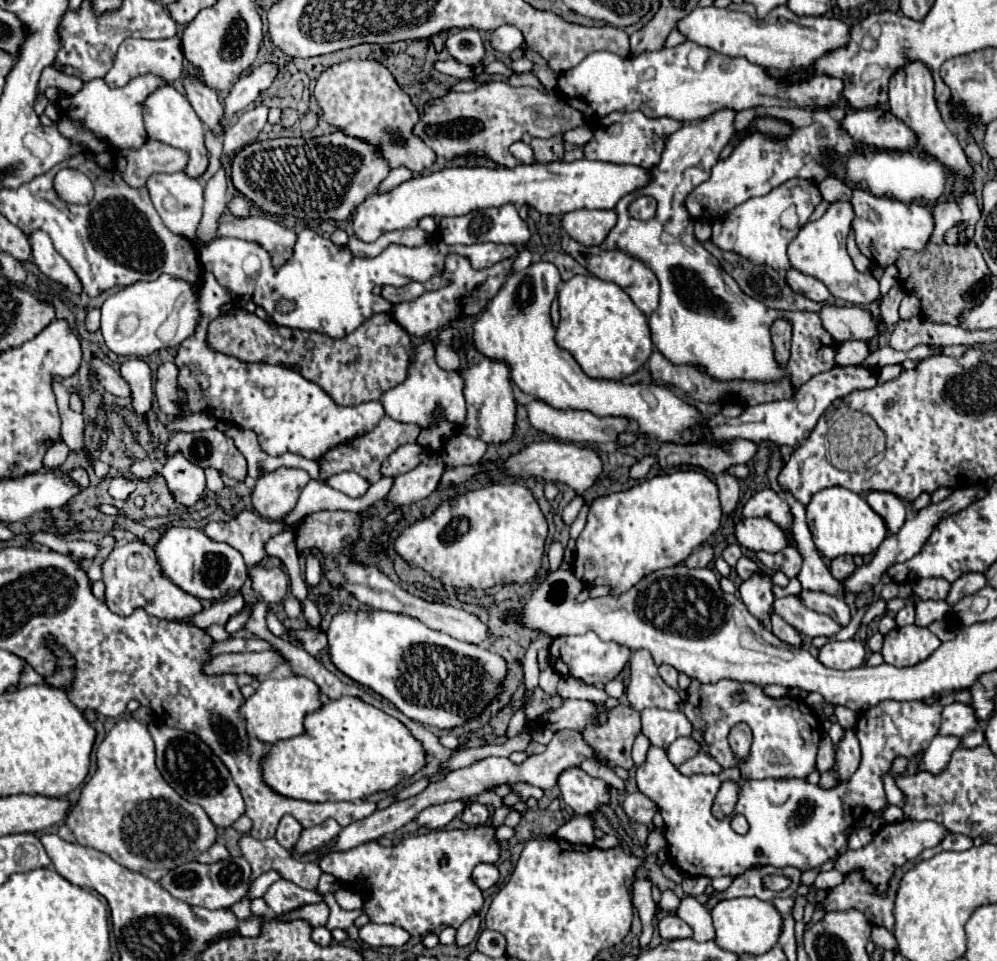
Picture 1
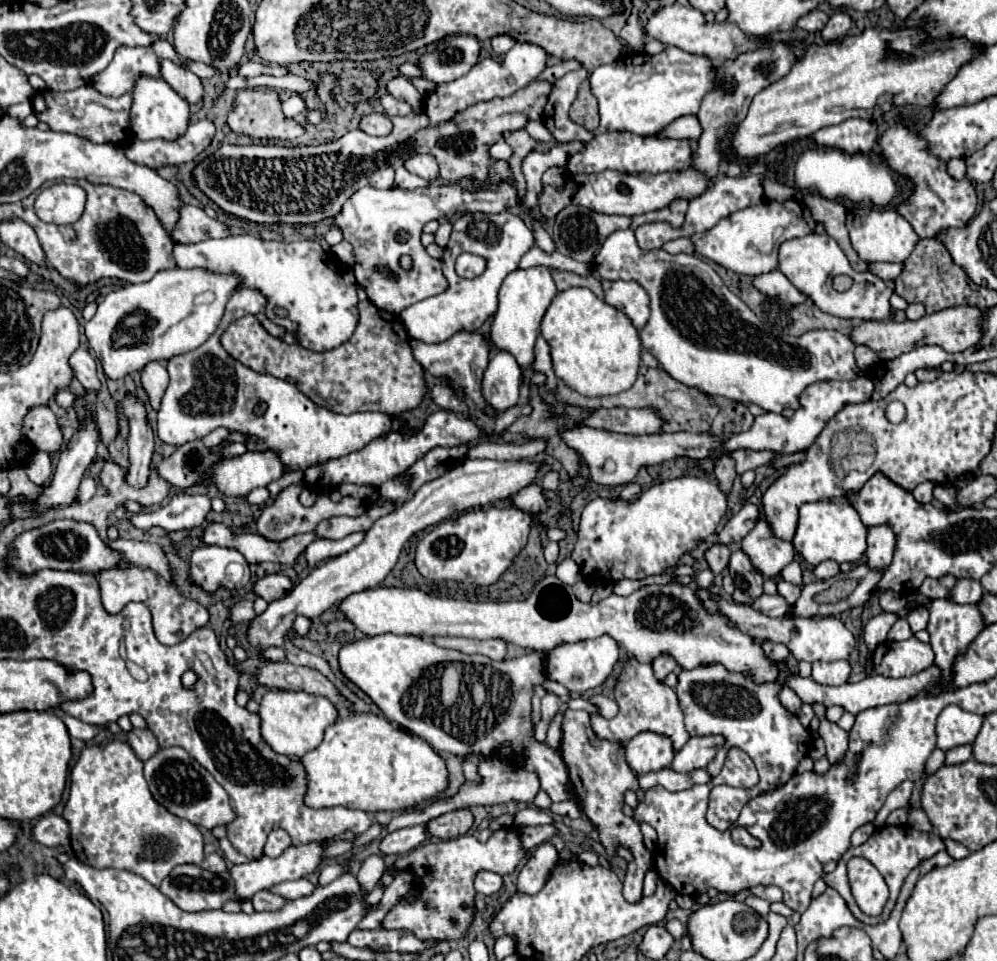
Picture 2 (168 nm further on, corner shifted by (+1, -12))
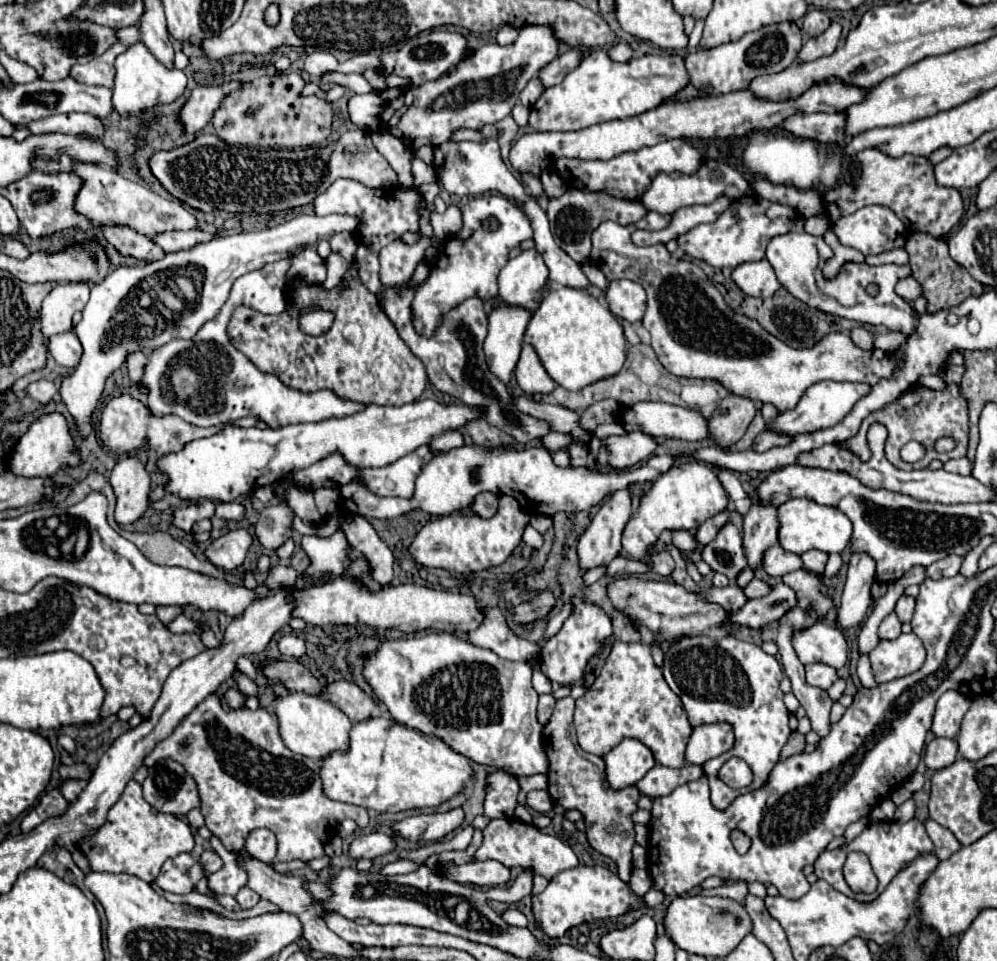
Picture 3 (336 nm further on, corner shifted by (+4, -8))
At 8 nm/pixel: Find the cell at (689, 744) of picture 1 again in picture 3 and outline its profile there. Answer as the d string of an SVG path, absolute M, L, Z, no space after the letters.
M705 724L693 728L693 734L687 742L685 760L689 764L705 764L707 760L727 752L733 746L733 730L729 724Z

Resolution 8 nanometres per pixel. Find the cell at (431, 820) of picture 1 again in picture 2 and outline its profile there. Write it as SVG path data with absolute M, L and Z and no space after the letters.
M410 826L410 828L400 828L394 832L388 832L380 840L380 854L386 856L398 856L398 854L408 854L416 846L420 846L426 840L426 830L424 826Z

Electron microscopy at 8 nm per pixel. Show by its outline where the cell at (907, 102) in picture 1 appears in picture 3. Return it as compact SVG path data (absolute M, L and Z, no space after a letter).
M865 148L855 156L855 162L859 164L859 180L825 192L825 208L829 218L831 214L847 216L863 206L879 204L891 208L897 218L905 222L905 228L909 232L927 232L941 238L949 234L965 214L959 190L945 188L935 182L935 166L929 162L929 158L911 154L893 158L877 148Z

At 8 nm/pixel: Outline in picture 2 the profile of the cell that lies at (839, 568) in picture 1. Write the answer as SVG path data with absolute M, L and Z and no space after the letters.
M826 560L826 562L820 562L818 566L814 566L814 576L816 576L818 580L828 580L828 578L836 576L838 572L840 572L840 568L838 568L838 564L832 562L832 560Z

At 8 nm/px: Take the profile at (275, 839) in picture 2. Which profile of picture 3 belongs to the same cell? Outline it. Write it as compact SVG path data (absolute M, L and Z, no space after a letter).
M253 830L245 842L245 848L253 858L271 864L277 854L277 838L271 830Z

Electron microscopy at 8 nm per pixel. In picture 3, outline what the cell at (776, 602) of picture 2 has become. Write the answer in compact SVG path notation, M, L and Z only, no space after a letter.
M729 584L727 588L709 588L707 598L709 602L717 602L725 610L733 610L733 612L741 610L749 602L749 598L745 596L745 590L737 584Z

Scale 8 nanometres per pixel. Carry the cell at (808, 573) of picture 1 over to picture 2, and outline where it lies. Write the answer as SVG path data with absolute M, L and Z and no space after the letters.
M778 582L778 594L786 600L786 602L796 602L796 598L800 596L800 586L794 586L790 582Z

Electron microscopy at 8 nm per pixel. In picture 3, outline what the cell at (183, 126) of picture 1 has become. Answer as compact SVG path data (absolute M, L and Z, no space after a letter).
M143 42L131 46L125 54L115 60L115 86L113 86L113 104L121 118L139 118L145 110L155 108L159 104L175 102L187 88L187 76L181 70L165 70L155 56L143 46Z

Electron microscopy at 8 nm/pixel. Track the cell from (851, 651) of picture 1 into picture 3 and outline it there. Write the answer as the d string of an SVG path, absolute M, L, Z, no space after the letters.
M807 664L805 672L807 672L807 682L811 686L819 686L825 690L837 680L837 670L829 664Z

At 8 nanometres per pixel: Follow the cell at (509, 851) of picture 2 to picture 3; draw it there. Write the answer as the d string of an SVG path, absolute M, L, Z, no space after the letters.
M497 818L489 822L489 826L483 830L483 844L475 852L475 860L497 860L507 868L533 868L535 874L545 876L547 880L551 880L557 872L575 868L579 864L575 852L563 840L551 834L543 834L535 826L523 824L515 818Z

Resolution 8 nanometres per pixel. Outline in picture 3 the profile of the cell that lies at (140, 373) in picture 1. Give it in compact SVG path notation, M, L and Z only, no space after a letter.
M137 454L123 456L115 464L109 482L117 496L115 522L117 524L135 522L149 508L147 504L149 474L145 470L145 464L139 460Z

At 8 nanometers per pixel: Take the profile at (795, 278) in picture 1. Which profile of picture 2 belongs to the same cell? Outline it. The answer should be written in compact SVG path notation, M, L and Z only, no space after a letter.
M772 270L768 274L758 274L752 280L752 284L762 294L766 294L770 298L778 298L782 302L788 302L788 304L802 304L802 302L806 302L806 298L800 294L800 290L780 270Z

